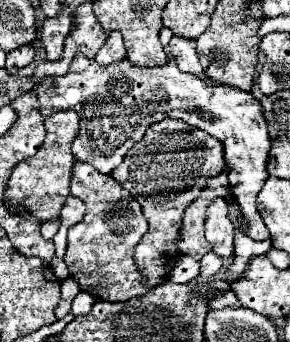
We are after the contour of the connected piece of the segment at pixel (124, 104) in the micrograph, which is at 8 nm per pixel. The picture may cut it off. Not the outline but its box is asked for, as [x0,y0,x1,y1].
[32,54,272,240]

